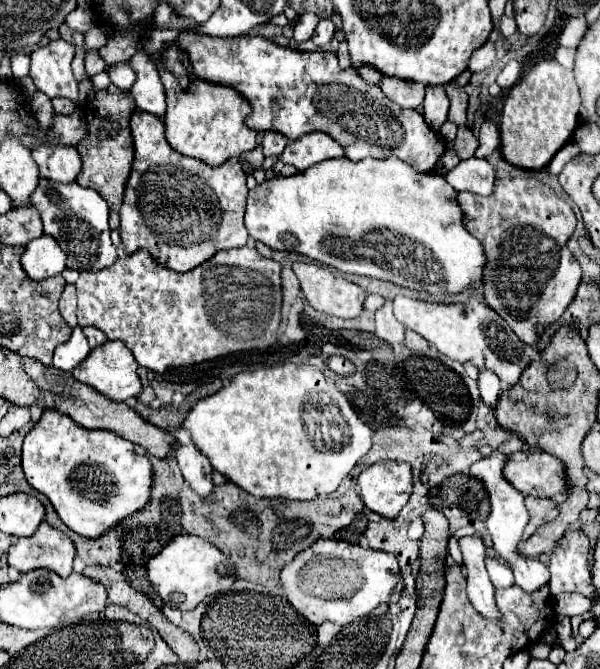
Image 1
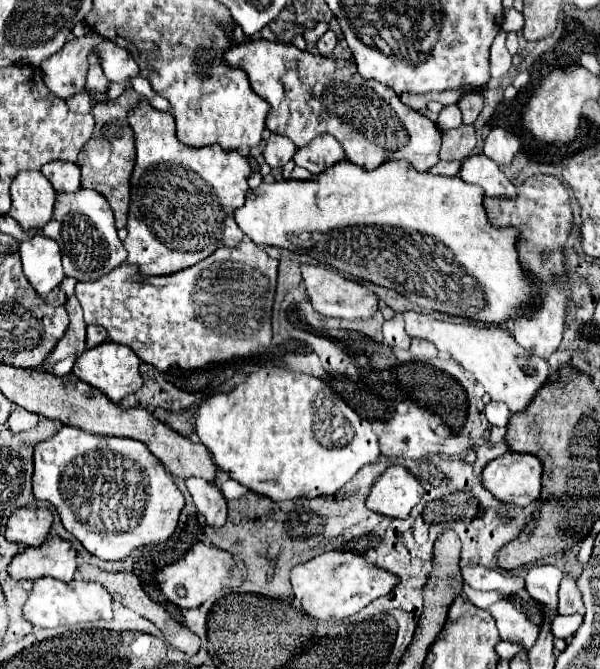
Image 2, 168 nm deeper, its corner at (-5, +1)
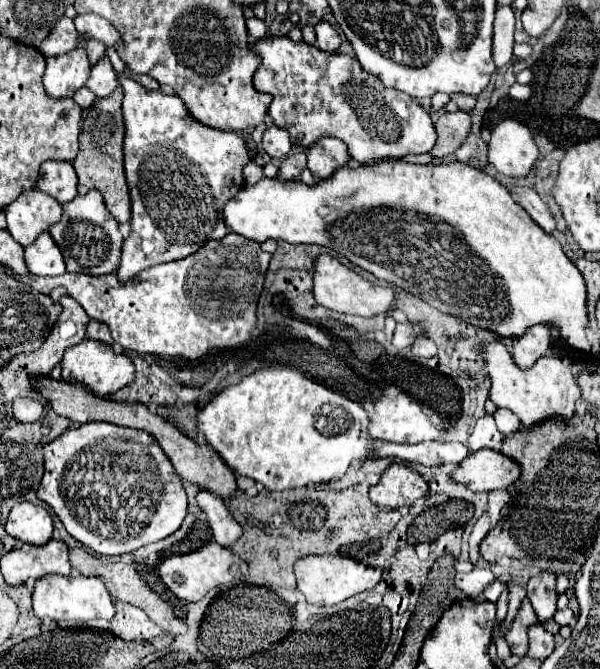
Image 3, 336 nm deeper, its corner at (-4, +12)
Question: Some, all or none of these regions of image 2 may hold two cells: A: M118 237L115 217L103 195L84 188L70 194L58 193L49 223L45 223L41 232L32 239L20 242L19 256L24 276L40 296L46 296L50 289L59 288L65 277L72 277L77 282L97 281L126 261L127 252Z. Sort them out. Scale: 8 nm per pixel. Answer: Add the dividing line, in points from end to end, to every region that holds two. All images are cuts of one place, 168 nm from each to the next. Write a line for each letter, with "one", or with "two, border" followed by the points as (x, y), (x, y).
A: two, border (40, 233), (51, 238), (59, 246), (60, 260), (65, 276)

